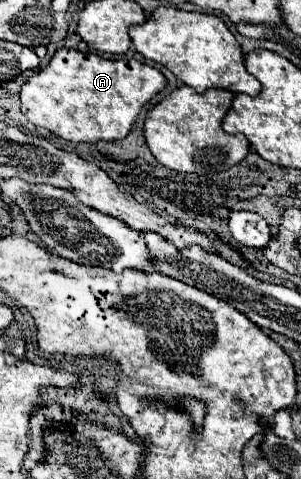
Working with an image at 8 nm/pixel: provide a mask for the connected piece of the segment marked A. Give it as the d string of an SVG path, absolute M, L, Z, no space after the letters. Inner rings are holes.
M59 49L49 65L21 87L21 111L37 127L75 141L97 143L127 137L143 107L167 85L163 73L137 59L103 59L97 53Z

